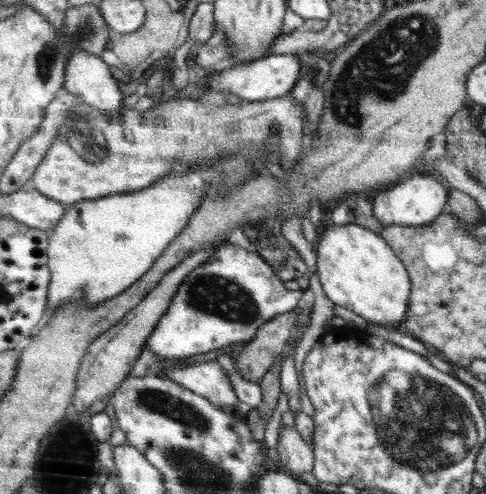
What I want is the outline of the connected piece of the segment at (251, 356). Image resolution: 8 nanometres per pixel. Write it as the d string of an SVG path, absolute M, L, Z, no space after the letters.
M296 311L276 316L264 323L251 341L234 358L236 372L250 382L258 383L272 368L291 338Z

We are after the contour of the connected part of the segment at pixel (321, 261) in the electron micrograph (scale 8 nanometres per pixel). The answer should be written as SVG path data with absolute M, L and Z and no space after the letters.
M330 224L319 232L318 241L317 274L329 300L368 322L401 328L408 312L411 282L402 261L380 234L357 224Z

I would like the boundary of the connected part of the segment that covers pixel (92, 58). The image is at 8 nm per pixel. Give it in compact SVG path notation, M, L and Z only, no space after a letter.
M82 49L69 56L63 88L95 111L115 113L124 108L122 91L108 64L102 57Z

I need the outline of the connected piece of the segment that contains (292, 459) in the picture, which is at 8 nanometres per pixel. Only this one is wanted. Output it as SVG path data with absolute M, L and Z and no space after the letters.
M296 427L280 429L277 445L279 458L292 475L311 472L314 466L313 448L300 437Z

